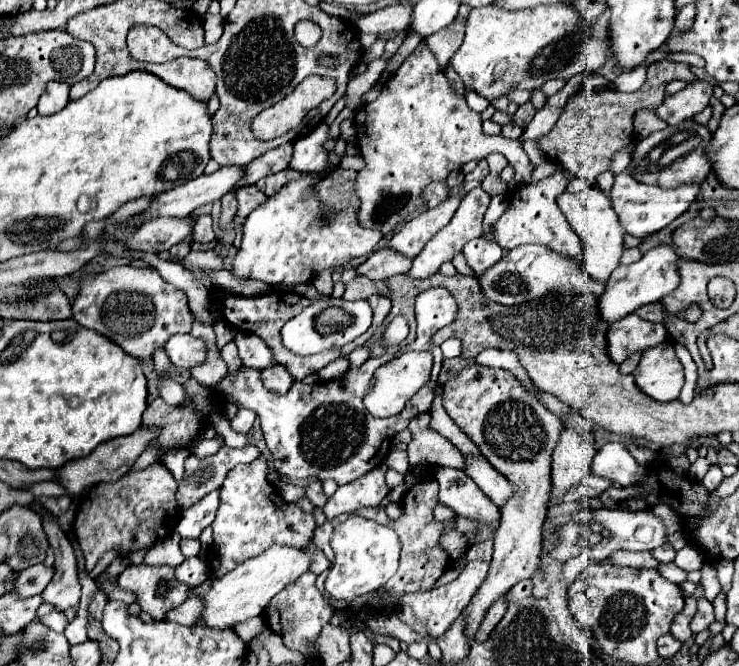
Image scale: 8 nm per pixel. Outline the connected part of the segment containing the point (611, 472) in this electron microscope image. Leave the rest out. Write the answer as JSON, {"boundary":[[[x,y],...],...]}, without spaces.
{"boundary":[[[606,443],[594,455],[594,473],[606,477],[622,487],[642,485],[646,481],[646,467],[640,465],[630,451],[620,443]]]}

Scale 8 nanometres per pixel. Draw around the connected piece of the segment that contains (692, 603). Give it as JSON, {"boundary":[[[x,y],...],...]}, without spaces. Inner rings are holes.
{"boundary":[[[698,585],[698,589],[696,589],[690,597],[686,597],[684,609],[674,617],[674,621],[672,621],[672,625],[670,625],[670,633],[672,633],[678,641],[688,641],[688,639],[692,637],[690,621],[692,621],[692,617],[694,617],[694,613],[696,613],[696,601],[698,601],[700,597],[704,597],[702,585]]]}

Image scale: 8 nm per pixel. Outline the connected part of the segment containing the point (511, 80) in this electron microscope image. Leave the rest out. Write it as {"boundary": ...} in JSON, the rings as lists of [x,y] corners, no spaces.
{"boundary":[[[552,3],[552,5],[536,5],[532,9],[520,11],[500,11],[494,5],[476,7],[470,11],[466,21],[466,37],[454,57],[450,57],[450,67],[460,75],[466,89],[476,91],[490,103],[502,95],[508,95],[512,89],[540,89],[548,79],[570,79],[584,69],[596,71],[602,67],[606,57],[606,21],[610,19],[610,9],[602,15],[602,39],[588,39],[588,27],[578,17],[576,7]]]}

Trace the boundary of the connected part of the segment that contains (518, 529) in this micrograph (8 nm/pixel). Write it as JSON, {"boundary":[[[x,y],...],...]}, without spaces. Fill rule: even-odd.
{"boundary":[[[482,365],[464,367],[446,385],[444,409],[454,423],[480,447],[488,463],[498,469],[512,485],[514,495],[500,509],[502,519],[494,535],[494,553],[486,581],[464,607],[468,645],[474,645],[474,635],[494,601],[506,595],[518,581],[530,579],[538,567],[542,551],[542,525],[550,499],[550,461],[556,443],[560,441],[562,421],[548,411],[534,395],[530,395],[508,371]]]}

